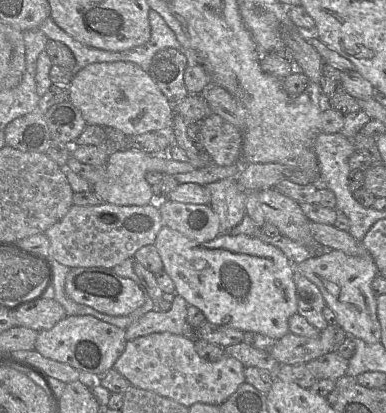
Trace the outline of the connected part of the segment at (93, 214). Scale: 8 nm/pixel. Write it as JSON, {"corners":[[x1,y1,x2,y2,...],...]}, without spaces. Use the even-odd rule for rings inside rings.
{"corners":[[102,202,97,205,72,205,62,219,44,232,50,241,50,254,47,259,54,259,69,268,113,268,128,258,134,258,134,254,143,246,154,244,157,234,163,226,159,208,151,203,140,206,123,206,110,204,108,202]]}

